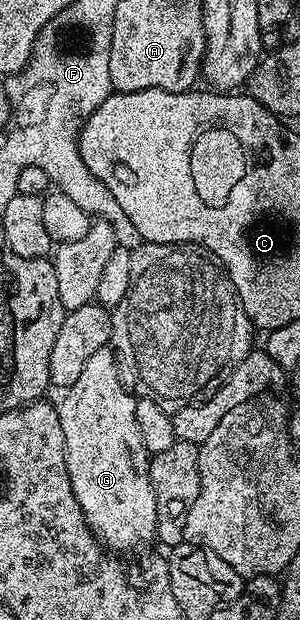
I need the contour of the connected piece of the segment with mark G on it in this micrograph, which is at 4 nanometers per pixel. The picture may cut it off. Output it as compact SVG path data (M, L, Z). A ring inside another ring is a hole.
M104 346L96 349L96 353L92 353L92 357L88 357L84 369L80 372L80 377L76 377L76 385L65 388L63 395L66 396L63 397L62 403L59 402L57 404L57 408L58 416L60 417L60 429L64 429L64 453L66 454L68 481L72 485L72 493L84 513L86 524L90 526L90 532L95 535L103 548L109 549L114 553L123 553L122 551L134 551L137 547L144 546L149 539L153 540L155 538L156 493L152 489L152 481L150 480L150 460L152 456L144 445L144 437L140 437L140 425L136 425L136 405L138 404L138 399L126 392L126 387L122 384L121 377L114 372L114 355L110 350L109 346Z

